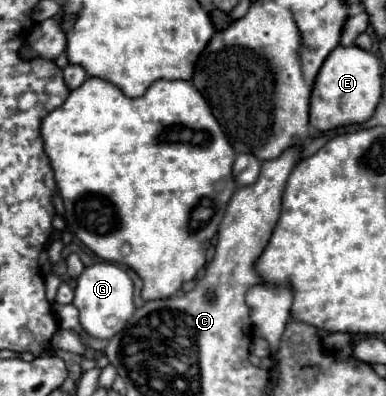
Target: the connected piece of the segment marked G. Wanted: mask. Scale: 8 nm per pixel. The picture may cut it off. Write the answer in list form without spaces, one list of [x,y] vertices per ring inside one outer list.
[[[99,261],[91,267],[85,267],[81,277],[77,279],[75,287],[75,299],[73,305],[79,309],[79,319],[81,327],[97,339],[111,339],[125,327],[125,323],[131,319],[135,313],[135,303],[133,303],[133,281],[131,277],[115,263]]]

